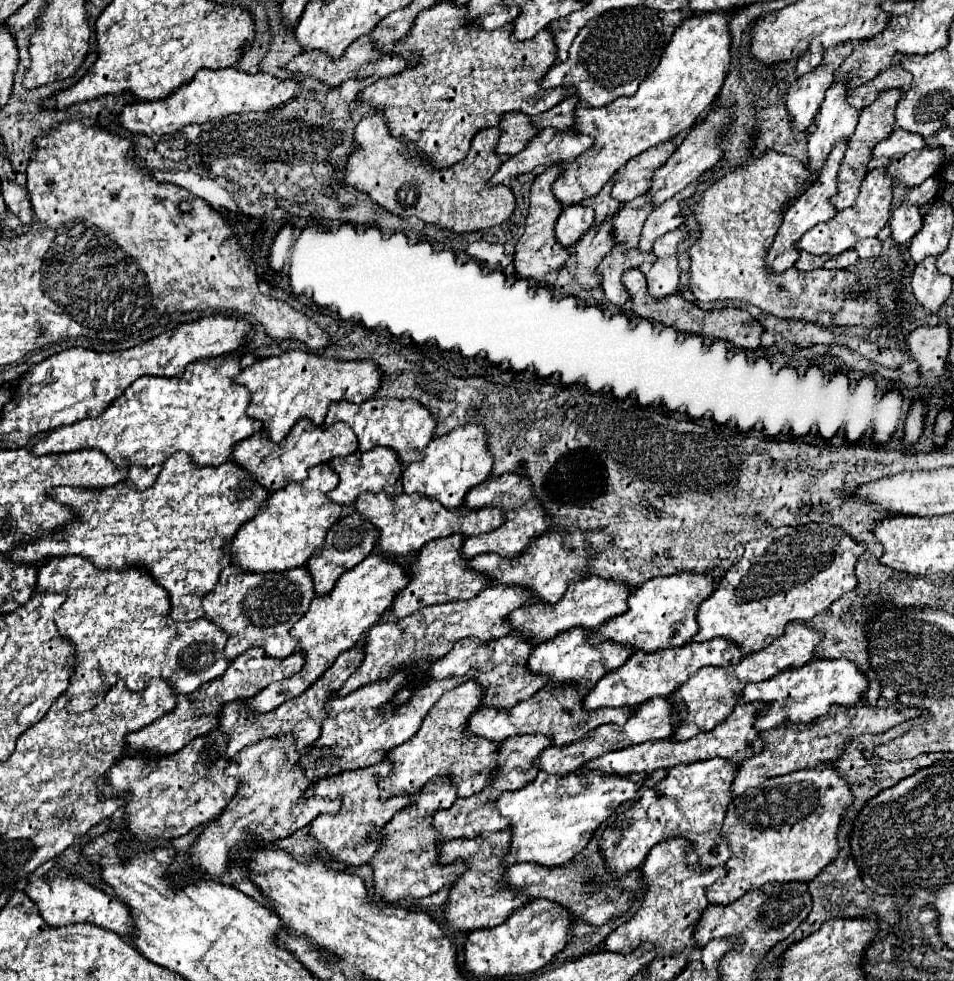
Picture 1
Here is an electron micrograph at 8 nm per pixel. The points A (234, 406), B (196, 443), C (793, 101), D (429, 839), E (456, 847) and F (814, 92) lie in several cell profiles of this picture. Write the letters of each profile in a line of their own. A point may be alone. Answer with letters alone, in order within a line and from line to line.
A B
C F
D
E

